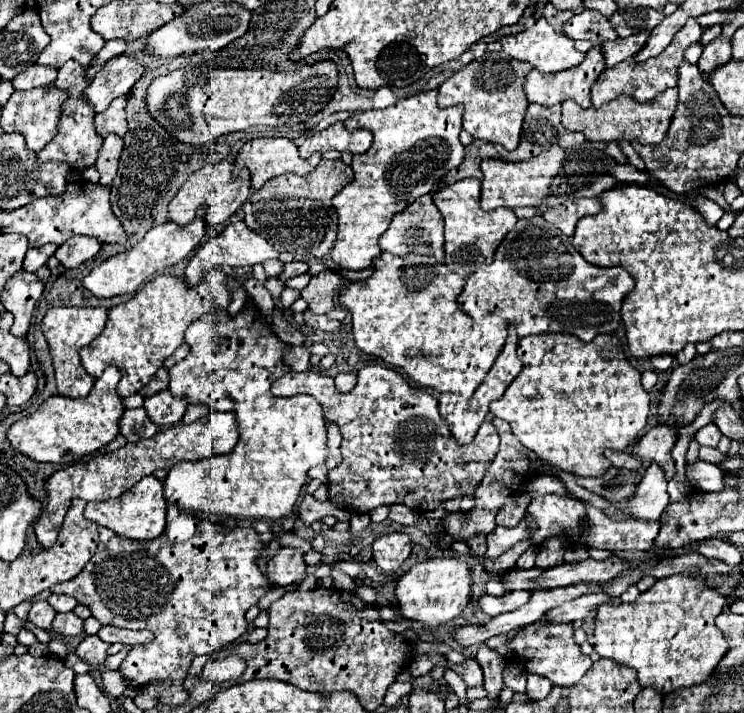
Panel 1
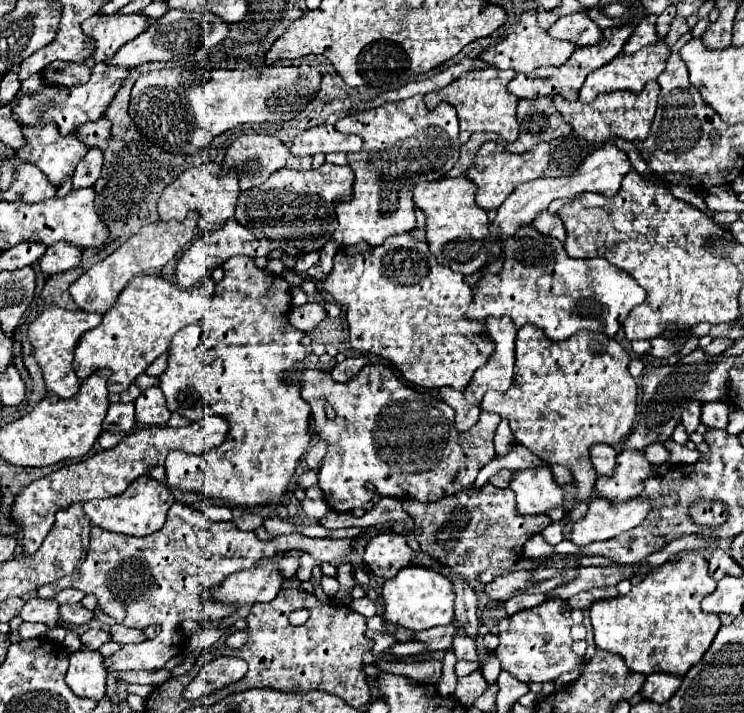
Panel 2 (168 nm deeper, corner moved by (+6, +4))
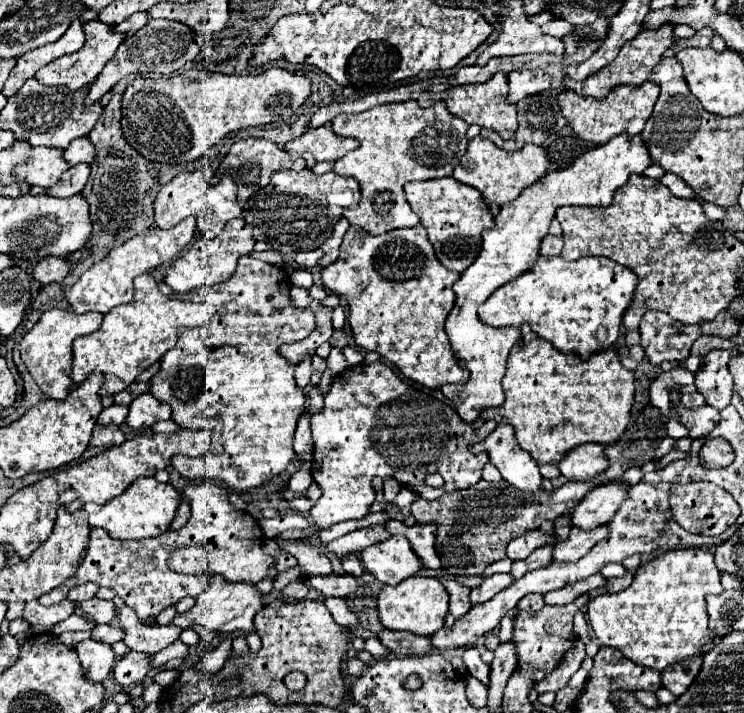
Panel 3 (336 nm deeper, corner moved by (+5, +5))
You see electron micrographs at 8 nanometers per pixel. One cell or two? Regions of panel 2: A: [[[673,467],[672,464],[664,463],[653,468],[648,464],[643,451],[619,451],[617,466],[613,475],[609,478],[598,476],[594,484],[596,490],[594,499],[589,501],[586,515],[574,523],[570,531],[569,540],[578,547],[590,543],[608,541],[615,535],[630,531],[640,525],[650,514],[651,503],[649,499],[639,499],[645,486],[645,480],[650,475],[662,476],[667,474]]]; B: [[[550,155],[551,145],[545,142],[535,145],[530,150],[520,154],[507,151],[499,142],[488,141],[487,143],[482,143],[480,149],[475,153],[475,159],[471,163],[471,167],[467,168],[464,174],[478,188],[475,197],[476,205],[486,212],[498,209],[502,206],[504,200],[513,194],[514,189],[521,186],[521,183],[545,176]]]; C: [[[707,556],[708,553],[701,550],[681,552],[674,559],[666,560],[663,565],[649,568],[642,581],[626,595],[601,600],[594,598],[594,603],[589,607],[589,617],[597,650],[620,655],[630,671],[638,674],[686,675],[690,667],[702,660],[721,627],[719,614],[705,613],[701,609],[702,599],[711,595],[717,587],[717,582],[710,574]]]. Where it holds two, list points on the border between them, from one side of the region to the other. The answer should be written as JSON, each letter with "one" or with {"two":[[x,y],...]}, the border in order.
{"A":{"two":[[596,498],[619,502],[635,497],[638,498]]},"B":"one","C":"one"}

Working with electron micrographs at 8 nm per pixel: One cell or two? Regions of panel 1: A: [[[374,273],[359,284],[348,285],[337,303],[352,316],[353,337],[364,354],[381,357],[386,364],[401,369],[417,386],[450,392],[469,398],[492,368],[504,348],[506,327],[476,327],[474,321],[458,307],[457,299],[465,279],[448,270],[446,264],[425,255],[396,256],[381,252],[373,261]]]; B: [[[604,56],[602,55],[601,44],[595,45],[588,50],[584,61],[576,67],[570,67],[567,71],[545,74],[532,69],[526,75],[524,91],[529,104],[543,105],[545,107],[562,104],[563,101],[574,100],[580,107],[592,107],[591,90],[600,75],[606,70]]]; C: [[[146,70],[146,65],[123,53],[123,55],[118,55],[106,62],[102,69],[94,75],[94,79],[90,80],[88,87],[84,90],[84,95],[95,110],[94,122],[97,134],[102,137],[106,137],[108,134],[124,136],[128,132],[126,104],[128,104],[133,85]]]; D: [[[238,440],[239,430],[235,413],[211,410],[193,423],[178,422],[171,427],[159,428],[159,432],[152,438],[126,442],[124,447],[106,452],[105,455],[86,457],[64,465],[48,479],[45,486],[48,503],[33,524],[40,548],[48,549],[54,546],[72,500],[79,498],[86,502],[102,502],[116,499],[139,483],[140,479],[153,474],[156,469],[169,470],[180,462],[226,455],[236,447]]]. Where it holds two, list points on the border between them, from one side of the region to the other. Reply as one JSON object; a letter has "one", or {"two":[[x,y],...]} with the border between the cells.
{"A":"one","B":"one","C":{"two":[[128,95],[120,95],[103,110],[95,113]]},"D":"one"}

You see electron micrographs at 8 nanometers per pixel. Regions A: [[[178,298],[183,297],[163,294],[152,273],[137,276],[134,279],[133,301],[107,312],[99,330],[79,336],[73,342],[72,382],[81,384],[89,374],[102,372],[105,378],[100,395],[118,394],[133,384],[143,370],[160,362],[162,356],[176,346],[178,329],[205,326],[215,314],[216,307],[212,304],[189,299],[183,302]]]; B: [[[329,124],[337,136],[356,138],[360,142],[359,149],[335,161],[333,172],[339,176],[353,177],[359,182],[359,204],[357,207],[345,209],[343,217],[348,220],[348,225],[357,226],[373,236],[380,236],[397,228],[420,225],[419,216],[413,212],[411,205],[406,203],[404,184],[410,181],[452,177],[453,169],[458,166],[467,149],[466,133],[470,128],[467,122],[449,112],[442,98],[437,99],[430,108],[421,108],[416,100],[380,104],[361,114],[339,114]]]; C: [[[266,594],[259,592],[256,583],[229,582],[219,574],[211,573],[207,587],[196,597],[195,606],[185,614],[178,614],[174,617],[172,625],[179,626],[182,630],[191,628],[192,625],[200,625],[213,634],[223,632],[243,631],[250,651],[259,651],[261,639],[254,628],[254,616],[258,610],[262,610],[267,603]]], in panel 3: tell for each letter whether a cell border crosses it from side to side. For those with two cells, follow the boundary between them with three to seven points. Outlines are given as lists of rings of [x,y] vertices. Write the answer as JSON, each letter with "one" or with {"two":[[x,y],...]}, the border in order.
{"A":"one","B":"one","C":"one"}

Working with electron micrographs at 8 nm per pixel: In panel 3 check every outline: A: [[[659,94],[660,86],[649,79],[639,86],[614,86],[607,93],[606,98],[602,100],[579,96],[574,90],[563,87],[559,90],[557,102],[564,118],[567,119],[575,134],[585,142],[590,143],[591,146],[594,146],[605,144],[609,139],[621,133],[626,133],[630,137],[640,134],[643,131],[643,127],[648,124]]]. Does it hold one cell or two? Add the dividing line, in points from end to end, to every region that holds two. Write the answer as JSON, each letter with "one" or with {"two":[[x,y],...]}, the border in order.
{"A":"one"}

